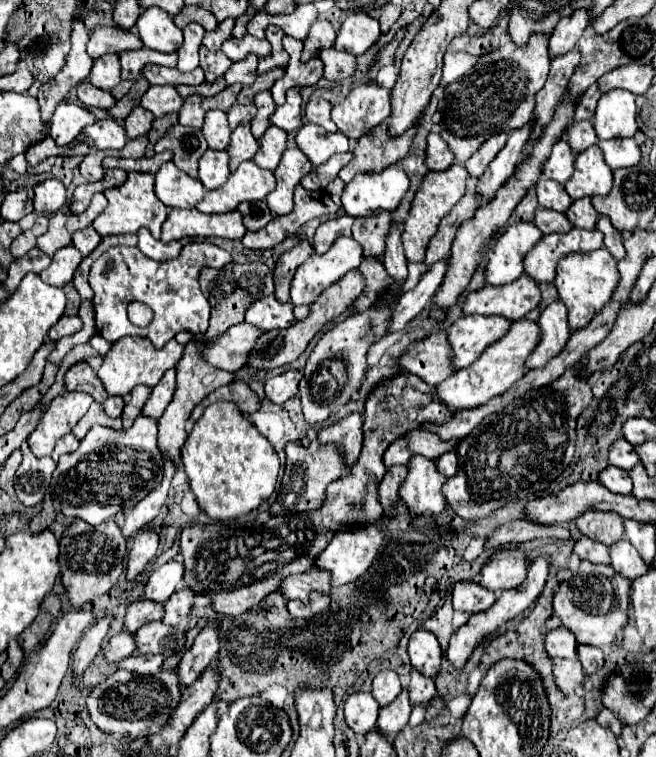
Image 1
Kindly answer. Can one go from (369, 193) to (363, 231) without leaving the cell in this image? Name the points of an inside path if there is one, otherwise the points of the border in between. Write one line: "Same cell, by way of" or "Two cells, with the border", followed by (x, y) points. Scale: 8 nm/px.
Two cells, with the border (355, 219), (361, 217), (377, 217), (381, 213), (392, 214)

